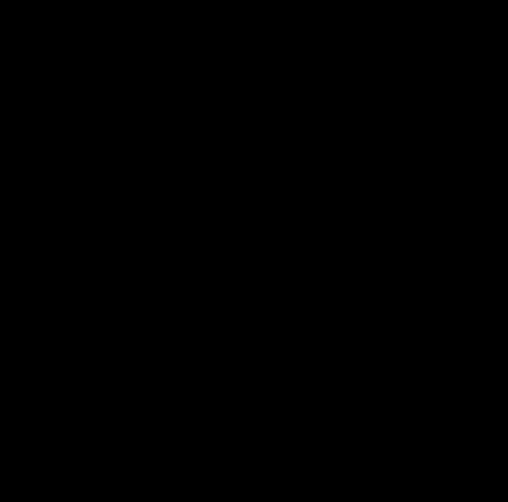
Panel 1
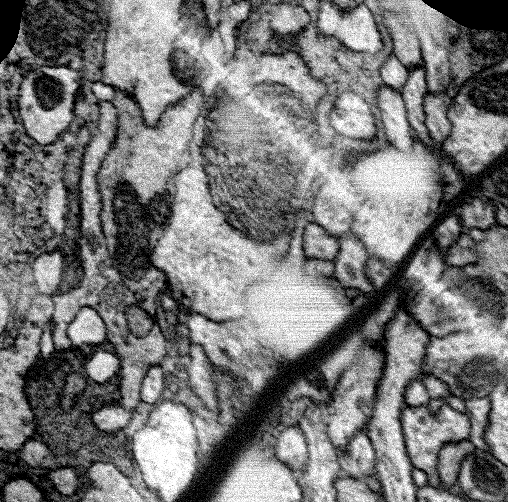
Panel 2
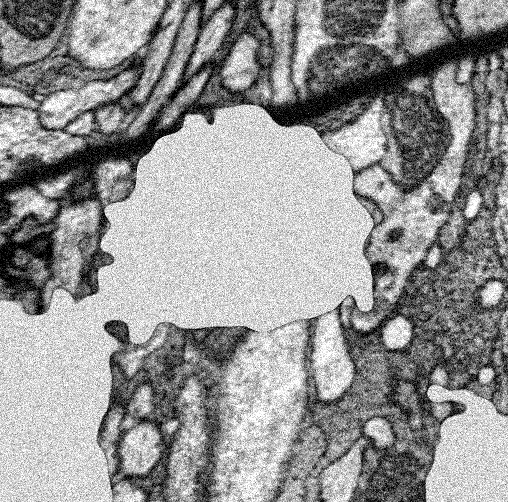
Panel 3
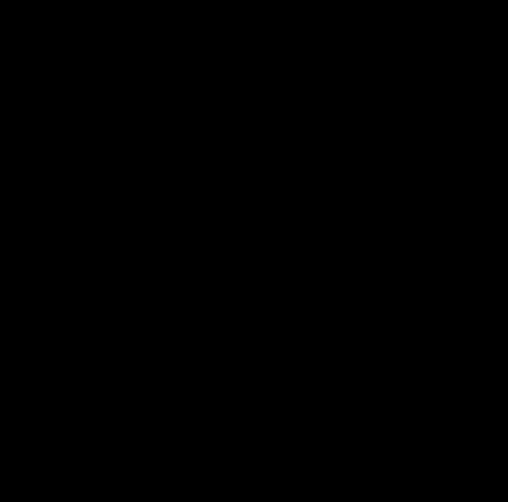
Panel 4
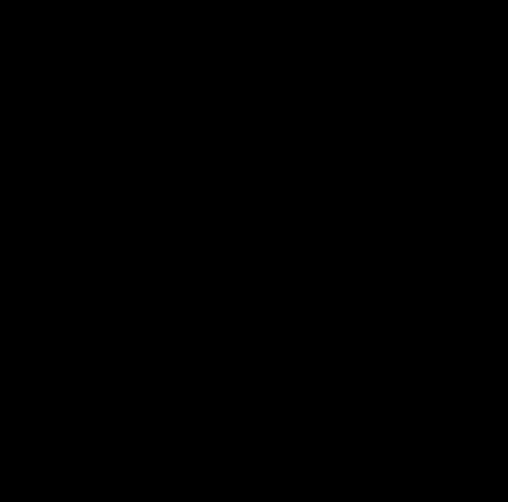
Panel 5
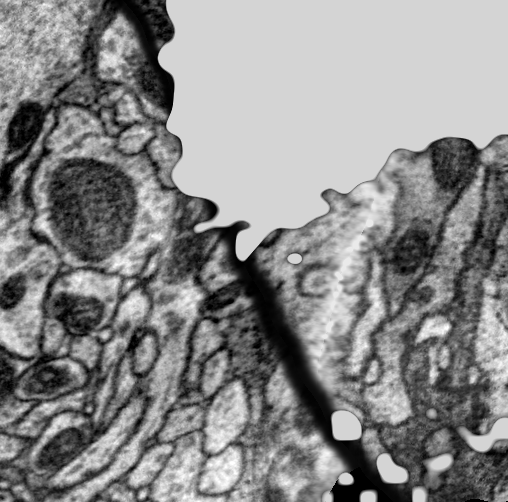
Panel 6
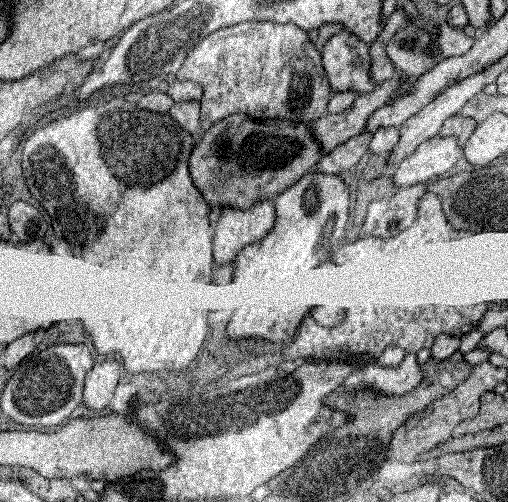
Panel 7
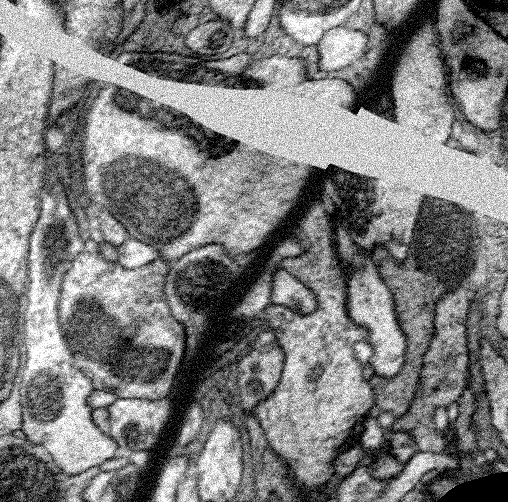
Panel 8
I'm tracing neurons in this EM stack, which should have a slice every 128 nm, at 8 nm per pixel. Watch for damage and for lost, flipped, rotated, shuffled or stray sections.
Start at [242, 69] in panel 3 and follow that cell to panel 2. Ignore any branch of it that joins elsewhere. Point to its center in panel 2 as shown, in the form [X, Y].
[350, 116]

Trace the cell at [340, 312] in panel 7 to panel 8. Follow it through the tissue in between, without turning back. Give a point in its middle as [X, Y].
[289, 291]

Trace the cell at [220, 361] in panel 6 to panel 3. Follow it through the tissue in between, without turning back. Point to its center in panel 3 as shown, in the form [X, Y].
[142, 404]

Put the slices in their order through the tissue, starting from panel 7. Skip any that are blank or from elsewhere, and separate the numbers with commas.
7, 8, 6, 2, 3

